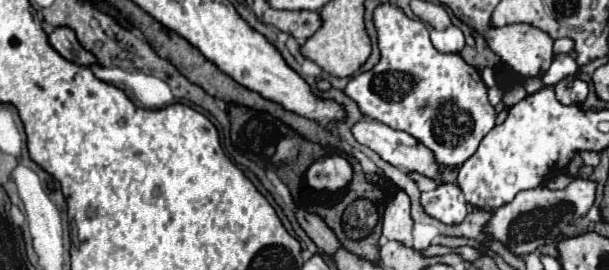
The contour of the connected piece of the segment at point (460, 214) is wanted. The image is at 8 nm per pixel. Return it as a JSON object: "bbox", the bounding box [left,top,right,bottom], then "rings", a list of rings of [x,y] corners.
{"bbox":[421,183,469,225],"rings":[[[449,183],[439,185],[435,191],[425,191],[421,195],[421,205],[431,217],[447,225],[461,223],[465,215],[469,213],[469,207],[461,197],[459,187],[449,185]]]}

